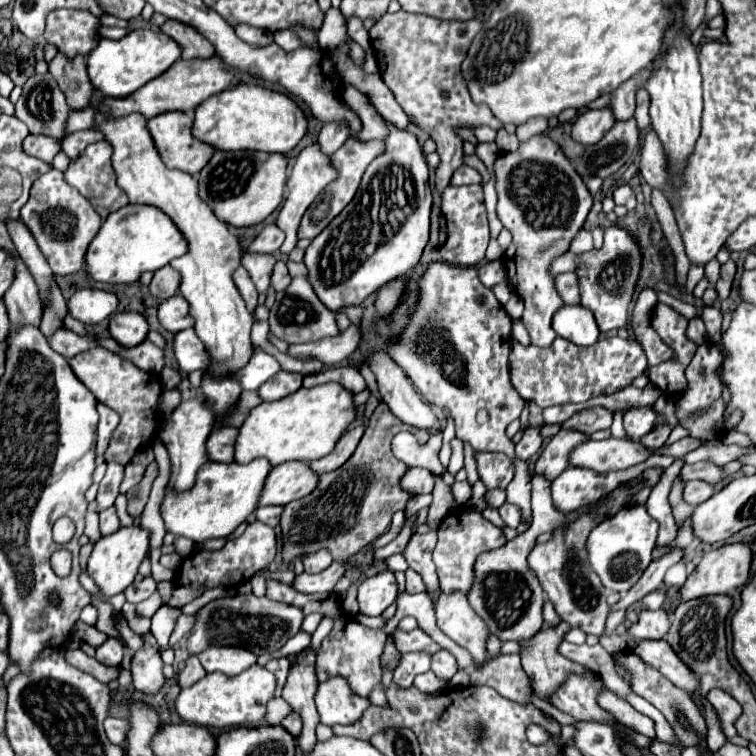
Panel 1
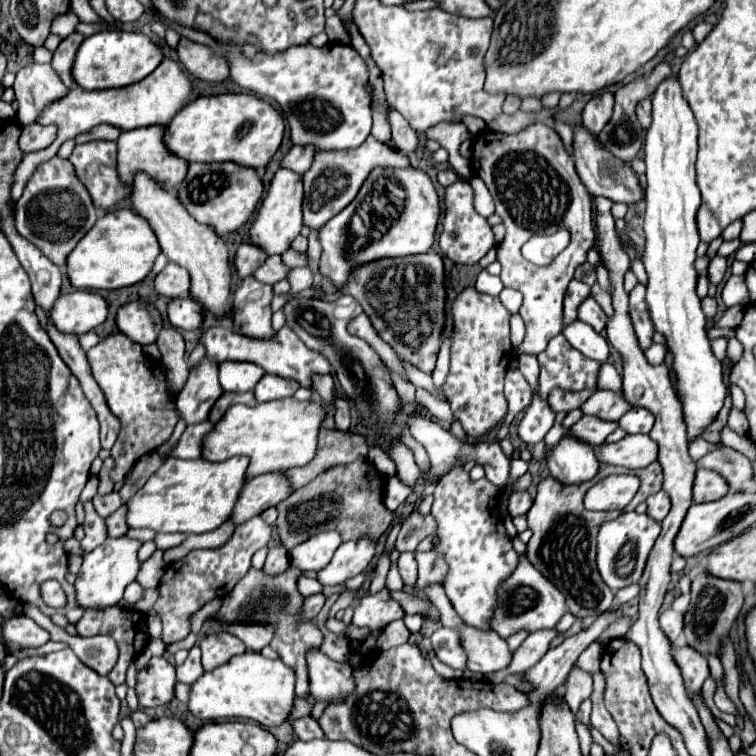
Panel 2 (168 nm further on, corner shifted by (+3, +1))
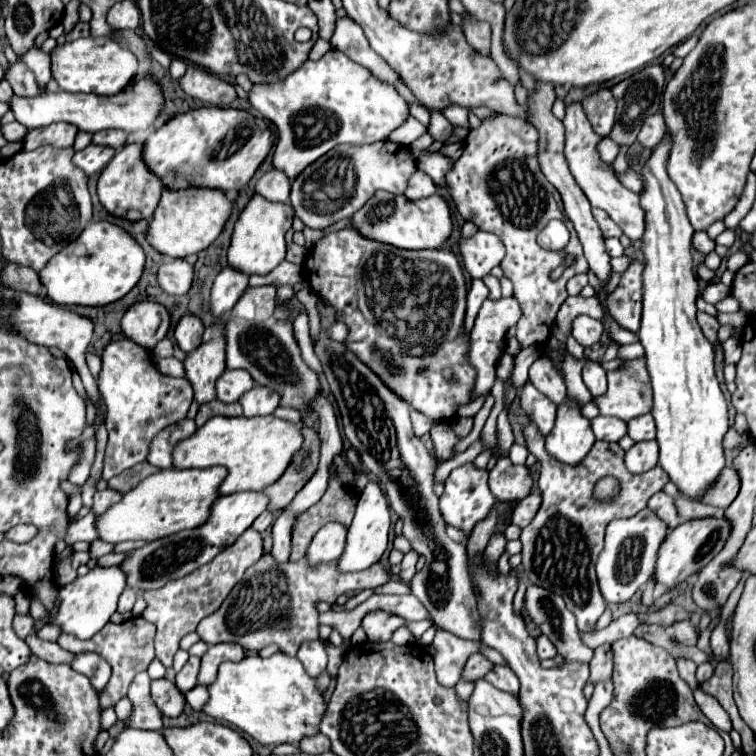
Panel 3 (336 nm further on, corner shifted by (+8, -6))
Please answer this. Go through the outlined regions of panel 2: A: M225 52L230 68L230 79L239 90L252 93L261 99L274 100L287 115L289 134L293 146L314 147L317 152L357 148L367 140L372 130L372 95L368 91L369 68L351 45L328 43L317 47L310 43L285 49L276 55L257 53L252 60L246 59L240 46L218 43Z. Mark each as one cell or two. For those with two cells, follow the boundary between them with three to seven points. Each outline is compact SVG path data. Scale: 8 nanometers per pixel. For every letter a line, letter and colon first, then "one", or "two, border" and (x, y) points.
A: one

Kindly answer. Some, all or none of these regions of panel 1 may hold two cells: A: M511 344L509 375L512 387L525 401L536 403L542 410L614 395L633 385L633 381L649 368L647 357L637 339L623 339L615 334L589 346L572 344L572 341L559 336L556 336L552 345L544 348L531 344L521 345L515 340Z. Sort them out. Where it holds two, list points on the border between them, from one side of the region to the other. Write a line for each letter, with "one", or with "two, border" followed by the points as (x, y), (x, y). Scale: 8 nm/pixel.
A: one

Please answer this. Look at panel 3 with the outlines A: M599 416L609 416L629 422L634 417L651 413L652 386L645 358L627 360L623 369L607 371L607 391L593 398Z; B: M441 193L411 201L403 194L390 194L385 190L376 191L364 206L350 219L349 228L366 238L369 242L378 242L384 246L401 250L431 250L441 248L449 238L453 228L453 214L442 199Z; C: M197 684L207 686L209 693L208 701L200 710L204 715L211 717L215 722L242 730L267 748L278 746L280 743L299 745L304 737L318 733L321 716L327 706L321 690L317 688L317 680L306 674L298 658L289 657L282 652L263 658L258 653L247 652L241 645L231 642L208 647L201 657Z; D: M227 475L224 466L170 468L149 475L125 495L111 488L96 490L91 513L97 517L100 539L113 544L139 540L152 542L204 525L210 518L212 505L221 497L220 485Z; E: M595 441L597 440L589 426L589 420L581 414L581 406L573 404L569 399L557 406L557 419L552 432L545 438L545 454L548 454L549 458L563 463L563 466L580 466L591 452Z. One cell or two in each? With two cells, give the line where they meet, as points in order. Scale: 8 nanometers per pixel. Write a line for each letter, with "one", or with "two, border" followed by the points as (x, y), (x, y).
A: one
B: one
C: two, border (247, 652), (240, 660), (223, 661), (218, 666), (216, 677), (207, 686)
D: two, border (122, 495), (117, 502), (112, 504), (97, 518)
E: one

